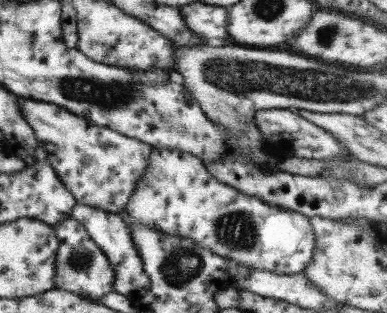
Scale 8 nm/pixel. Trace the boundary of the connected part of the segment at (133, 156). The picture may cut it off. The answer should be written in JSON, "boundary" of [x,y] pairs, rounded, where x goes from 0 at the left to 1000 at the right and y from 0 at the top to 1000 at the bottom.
{"boundary":[[[47,307],[52,371],[83,409],[88,438],[119,482],[121,518],[163,597],[189,623],[191,649],[305,684],[370,559],[395,470],[238,396],[222,377],[176,361],[150,335]]]}

